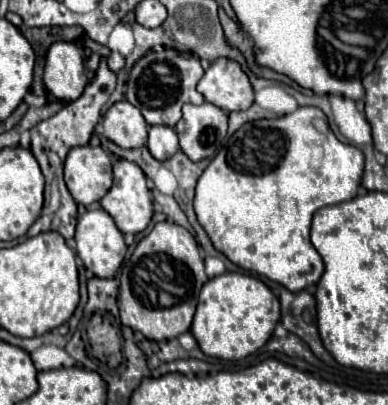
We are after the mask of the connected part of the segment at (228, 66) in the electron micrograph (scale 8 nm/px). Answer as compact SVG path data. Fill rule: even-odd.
M216 58L198 82L198 92L206 102L226 110L248 110L254 104L254 90L248 74L236 60Z

